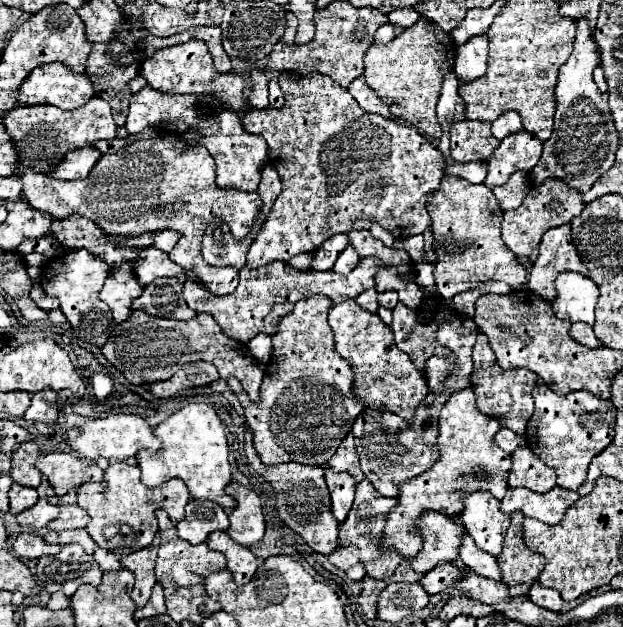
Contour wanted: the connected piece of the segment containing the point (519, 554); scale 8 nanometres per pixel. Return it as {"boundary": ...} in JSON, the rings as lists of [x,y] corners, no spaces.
{"boundary":[[[522,512],[510,514],[512,522],[506,530],[502,554],[498,556],[498,568],[502,572],[502,582],[508,586],[510,598],[528,596],[530,586],[538,580],[544,570],[544,556],[532,552],[522,540]]]}

